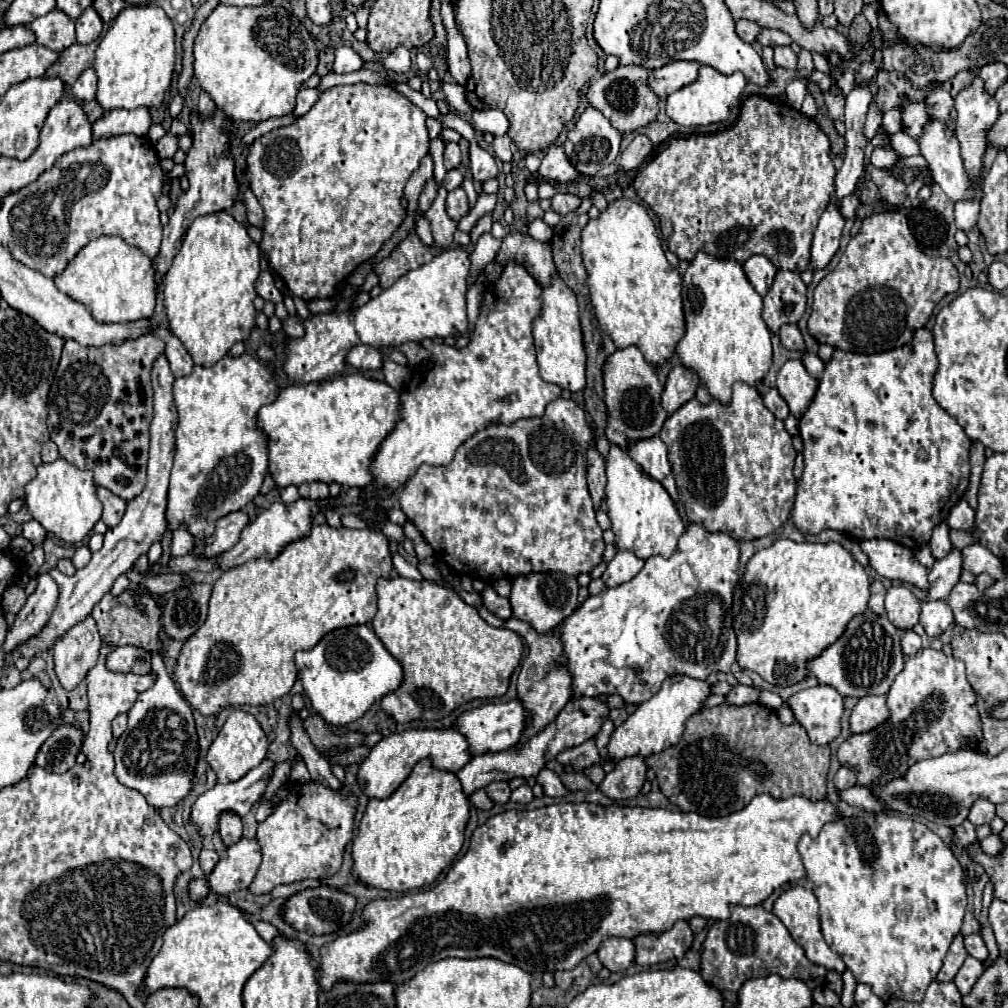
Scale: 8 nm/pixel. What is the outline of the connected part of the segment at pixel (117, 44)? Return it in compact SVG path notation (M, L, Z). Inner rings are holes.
M127 5L113 21L113 25L109 27L109 31L103 35L97 51L95 51L95 71L97 71L97 77L99 77L99 89L97 89L97 101L103 109L111 111L111 109L137 109L141 105L145 107L159 107L163 103L163 97L171 85L171 77L173 77L173 65L175 65L175 31L173 31L173 23L171 19L165 15L165 11L157 5Z

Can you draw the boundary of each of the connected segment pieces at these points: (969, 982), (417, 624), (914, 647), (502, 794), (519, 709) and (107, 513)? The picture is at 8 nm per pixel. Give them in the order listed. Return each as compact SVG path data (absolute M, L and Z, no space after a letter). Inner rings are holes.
M967 957L965 963L963 963L963 967L959 969L959 973L955 975L953 983L957 985L957 989L959 989L961 995L967 995L973 989L973 985L977 983L977 979L979 979L981 973L983 973L983 963L977 961L975 957Z
M405 577L377 581L377 615L371 621L375 635L387 651L401 663L405 679L401 687L381 699L381 707L397 723L415 719L437 721L451 715L459 705L473 699L503 697L509 689L509 677L523 657L523 639L505 627L491 627L475 607L467 605L455 591L431 581L413 581Z
M907 631L901 635L901 645L903 645L905 655L915 655L921 649L921 637L913 631Z
M493 781L485 787L487 795L495 801L495 803L507 803L509 801L509 795L511 795L511 789L505 781Z
M513 699L509 703L487 703L487 705L481 705L477 709L463 713L455 721L455 729L467 737L471 753L481 755L485 751L497 753L497 751L517 745L523 737L523 731L529 727L529 721L531 721L531 713L525 709L521 699Z
M99 487L99 489L97 489L97 497L99 497L99 501L103 503L103 517L101 517L101 521L103 521L107 527L119 525L123 513L125 513L125 505L127 505L127 503L125 503L121 497L113 495L113 493L111 493L109 489L105 489L105 487Z

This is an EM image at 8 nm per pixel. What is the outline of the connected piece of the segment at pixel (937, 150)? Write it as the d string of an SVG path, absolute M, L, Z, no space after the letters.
M931 121L919 139L921 155L927 159L933 181L951 201L981 197L981 191L967 185L967 173L961 167L959 141L947 121Z

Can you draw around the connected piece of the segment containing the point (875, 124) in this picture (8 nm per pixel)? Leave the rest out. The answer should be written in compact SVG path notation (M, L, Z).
M871 103L869 113L867 113L867 121L865 121L865 139L871 141L871 139L875 137L877 129L879 129L879 125L881 125L881 117L883 117L883 113L877 109L875 103Z

